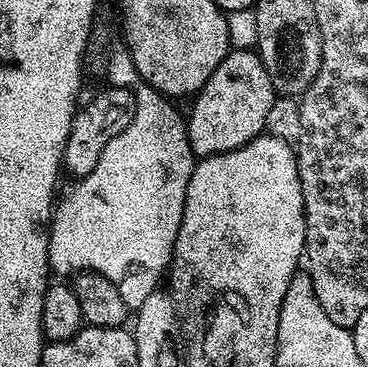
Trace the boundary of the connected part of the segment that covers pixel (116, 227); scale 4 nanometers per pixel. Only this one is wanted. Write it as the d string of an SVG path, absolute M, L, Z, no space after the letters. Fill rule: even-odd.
M147 86L140 88L136 92L136 113L130 122L130 126L126 126L126 130L122 130L122 134L110 138L110 142L106 142L94 170L90 170L90 174L79 177L73 183L76 185L65 196L63 193L59 197L48 233L48 266L55 275L56 272L60 275L57 277L68 278L77 272L97 272L102 274L106 278L110 278L110 282L114 282L114 286L118 286L118 294L122 294L122 299L126 301L126 306L130 310L139 310L142 302L146 302L146 298L150 298L150 294L161 287L162 281L165 279L172 262L174 242L178 238L178 226L182 226L182 210L186 202L186 186L190 182L190 174L194 163L192 147L188 141L188 125L182 112L180 116L179 110L172 108L173 101L169 97L161 96L160 93Z

